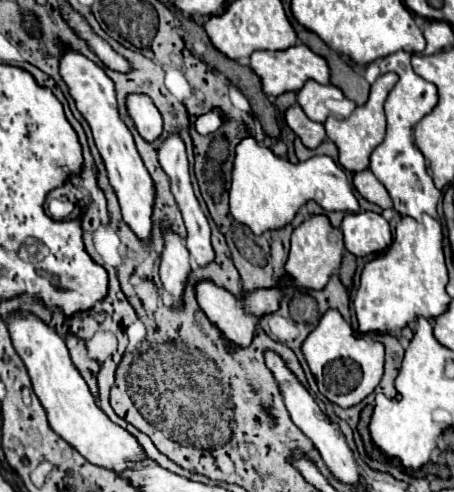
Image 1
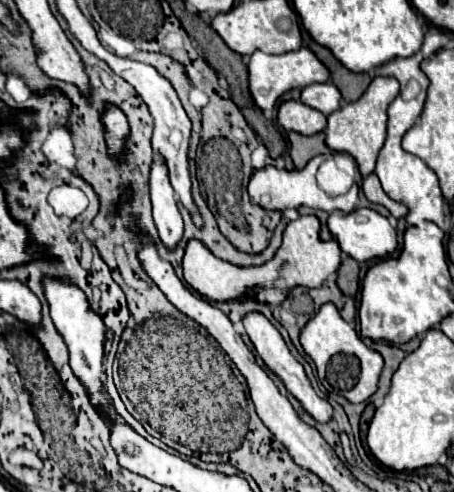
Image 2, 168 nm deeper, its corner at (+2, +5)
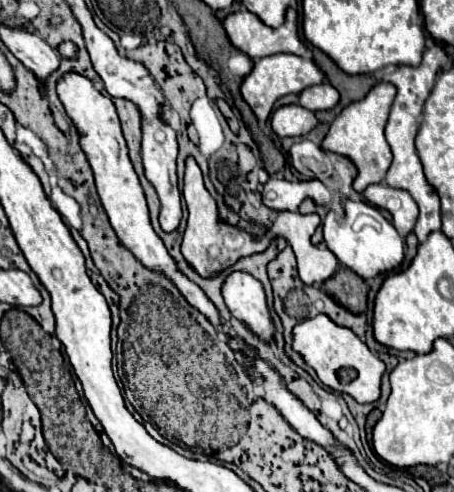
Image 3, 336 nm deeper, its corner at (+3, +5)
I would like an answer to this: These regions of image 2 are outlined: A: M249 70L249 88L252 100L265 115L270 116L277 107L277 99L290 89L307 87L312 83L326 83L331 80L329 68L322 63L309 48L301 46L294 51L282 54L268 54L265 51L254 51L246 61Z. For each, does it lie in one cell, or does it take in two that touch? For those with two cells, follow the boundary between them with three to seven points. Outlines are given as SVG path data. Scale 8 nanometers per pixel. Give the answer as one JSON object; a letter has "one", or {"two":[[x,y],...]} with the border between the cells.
{"A":"one"}

